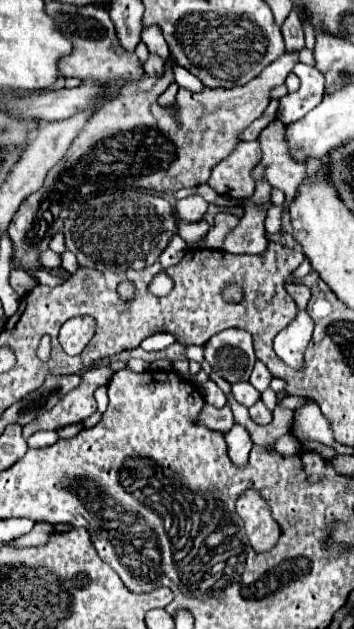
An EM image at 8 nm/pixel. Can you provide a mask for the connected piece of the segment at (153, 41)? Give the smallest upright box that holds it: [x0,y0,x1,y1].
[143,24,169,58]

